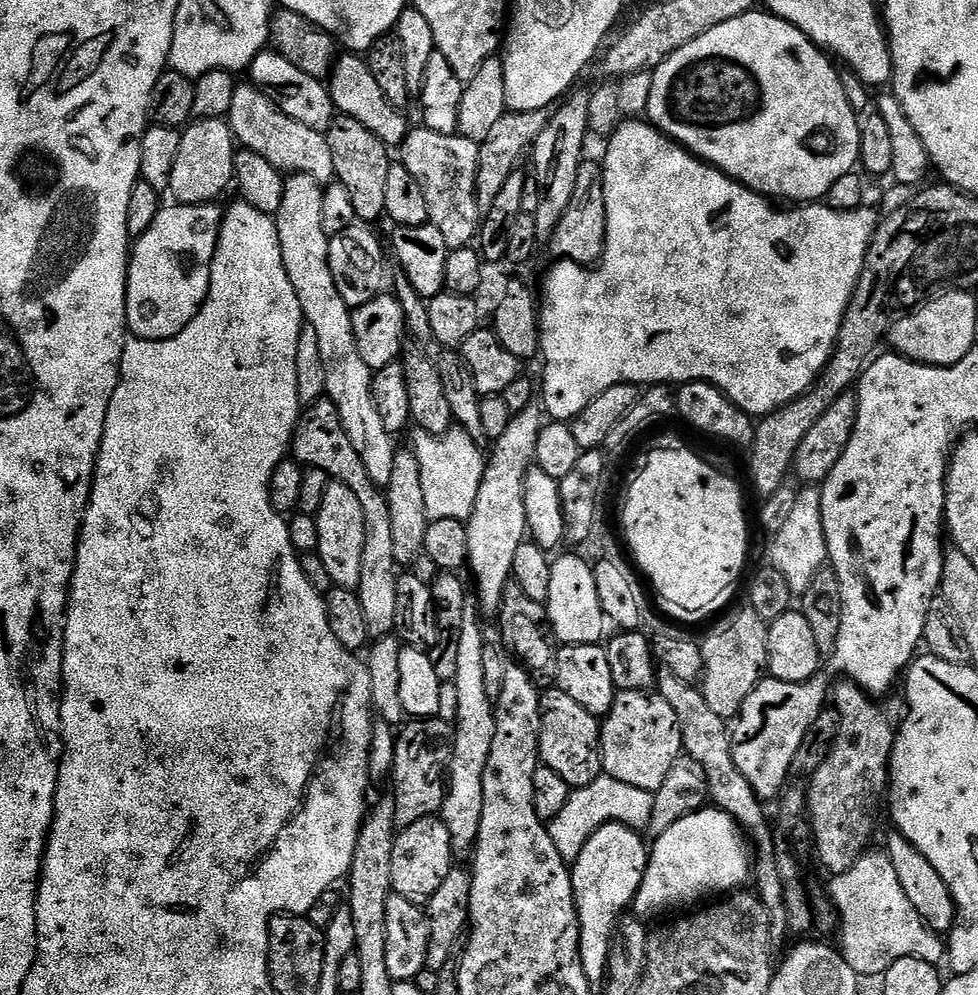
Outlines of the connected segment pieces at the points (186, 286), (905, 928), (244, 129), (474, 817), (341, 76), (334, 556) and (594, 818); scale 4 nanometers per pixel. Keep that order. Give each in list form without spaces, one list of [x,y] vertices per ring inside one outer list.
[[[176,202],[173,205],[173,208],[168,208],[168,206],[161,207],[158,218],[154,218],[154,222],[150,222],[150,230],[146,230],[146,234],[135,237],[134,243],[130,248],[130,255],[128,257],[128,285],[126,286],[126,322],[128,323],[129,333],[133,337],[142,340],[169,340],[177,336],[196,317],[198,310],[204,304],[204,299],[207,298],[208,291],[210,290],[210,270],[214,262],[216,243],[220,237],[221,209],[216,209],[217,205],[215,203],[182,204]]]
[[[869,850],[858,858],[850,870],[835,877],[830,899],[838,913],[839,951],[845,962],[861,978],[879,977],[899,960],[925,960],[939,965],[946,956],[946,944],[937,933],[924,925],[918,910],[910,906],[906,890],[898,882],[898,870],[890,862],[887,851]]]
[[[237,83],[234,103],[230,105],[226,123],[232,129],[233,137],[241,149],[262,154],[262,158],[266,158],[266,162],[270,162],[270,166],[274,166],[280,172],[309,176],[317,180],[321,186],[333,183],[336,171],[327,135],[318,130],[310,130],[310,126],[302,126],[302,122],[294,122],[292,116],[286,115],[255,84]]]
[[[469,606],[464,615],[460,642],[458,644],[458,674],[454,683],[458,690],[458,710],[454,721],[452,760],[446,773],[446,795],[444,807],[438,815],[446,830],[450,830],[453,853],[471,853],[480,833],[482,810],[484,809],[484,787],[482,778],[486,762],[490,758],[490,746],[494,746],[496,709],[490,694],[486,694],[486,678],[482,674],[482,650],[486,643],[484,632],[476,621],[475,607]]]
[[[337,55],[326,87],[339,115],[354,118],[354,122],[362,122],[362,126],[366,126],[366,130],[370,130],[370,134],[374,134],[374,138],[381,140],[389,150],[399,149],[400,143],[410,130],[410,123],[408,124],[407,118],[404,117],[405,113],[395,108],[390,98],[386,98],[386,94],[382,94],[378,81],[374,74],[370,74],[370,66],[363,55]]]
[[[329,483],[315,518],[318,526],[316,552],[326,565],[333,585],[354,590],[358,586],[358,578],[362,578],[362,546],[366,546],[366,518],[362,514],[362,502],[358,502],[350,486]]]
[[[602,774],[590,782],[590,786],[577,788],[569,795],[562,814],[548,824],[548,833],[550,838],[554,838],[554,846],[558,846],[558,854],[562,854],[566,862],[575,862],[586,842],[590,842],[590,838],[602,826],[625,824],[628,828],[644,830],[651,825],[653,814],[653,793],[638,790],[638,786],[626,786],[626,782],[618,782],[618,778]]]

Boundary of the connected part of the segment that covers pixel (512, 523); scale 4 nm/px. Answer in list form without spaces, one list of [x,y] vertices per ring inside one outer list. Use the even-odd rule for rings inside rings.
[[[534,402],[526,410],[515,413],[510,422],[510,430],[502,434],[491,445],[492,456],[487,457],[482,474],[482,486],[478,486],[478,502],[474,502],[472,516],[466,521],[470,534],[470,554],[467,567],[472,568],[476,579],[474,596],[480,599],[479,607],[492,614],[499,613],[504,591],[512,580],[514,553],[518,546],[526,542],[528,523],[526,522],[526,502],[524,501],[524,479],[536,458],[538,434],[546,423],[541,405]]]

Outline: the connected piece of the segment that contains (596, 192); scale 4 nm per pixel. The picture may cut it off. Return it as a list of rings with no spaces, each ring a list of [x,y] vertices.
[[[591,158],[585,159],[578,170],[578,182],[574,184],[574,198],[562,216],[550,241],[557,261],[569,260],[575,264],[595,266],[604,257],[606,246],[606,194],[604,193],[604,169]]]

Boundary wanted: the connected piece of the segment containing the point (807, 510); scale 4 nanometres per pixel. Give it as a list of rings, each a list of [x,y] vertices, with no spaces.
[[[804,486],[797,491],[797,502],[791,515],[788,515],[787,523],[783,524],[782,530],[778,530],[772,542],[771,567],[777,568],[782,578],[786,578],[792,593],[803,594],[810,582],[814,582],[814,578],[819,572],[825,571],[829,563],[826,534],[822,530],[822,498],[819,487]]]

